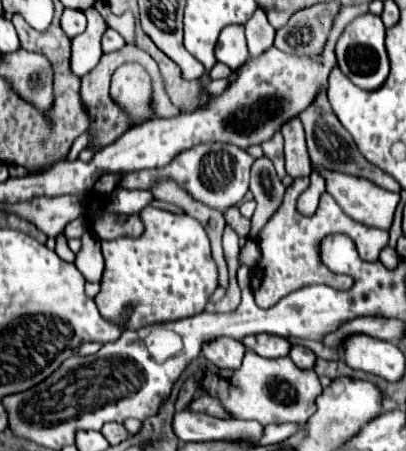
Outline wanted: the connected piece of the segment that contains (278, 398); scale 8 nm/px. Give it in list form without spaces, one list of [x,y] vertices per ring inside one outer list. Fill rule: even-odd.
[[[246,351],[244,363],[238,371],[228,371],[228,369],[216,369],[214,365],[208,365],[208,369],[200,375],[200,389],[204,393],[210,393],[222,401],[228,413],[232,413],[236,419],[254,419],[262,425],[268,423],[306,423],[314,411],[316,411],[316,399],[322,393],[320,379],[314,371],[302,371],[290,361],[288,357],[280,359],[264,359],[258,357],[254,351]]]

